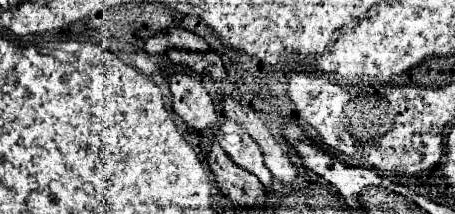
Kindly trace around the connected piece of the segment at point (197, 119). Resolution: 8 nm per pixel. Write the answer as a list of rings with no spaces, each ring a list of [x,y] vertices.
[[[175,74],[171,78],[173,110],[183,122],[195,130],[209,130],[217,122],[217,110],[199,80],[187,74]]]

